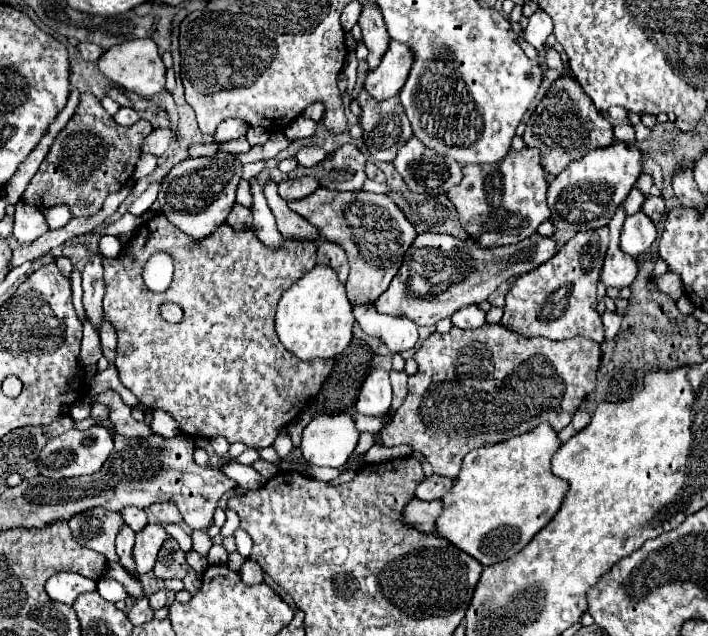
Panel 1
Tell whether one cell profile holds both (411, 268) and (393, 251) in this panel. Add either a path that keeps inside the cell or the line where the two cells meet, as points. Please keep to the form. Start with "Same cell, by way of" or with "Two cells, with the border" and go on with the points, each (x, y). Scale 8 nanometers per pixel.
Two cells, with the border (374, 305), (379, 296), (385, 293), (391, 280), (397, 275), (405, 254), (418, 233)

